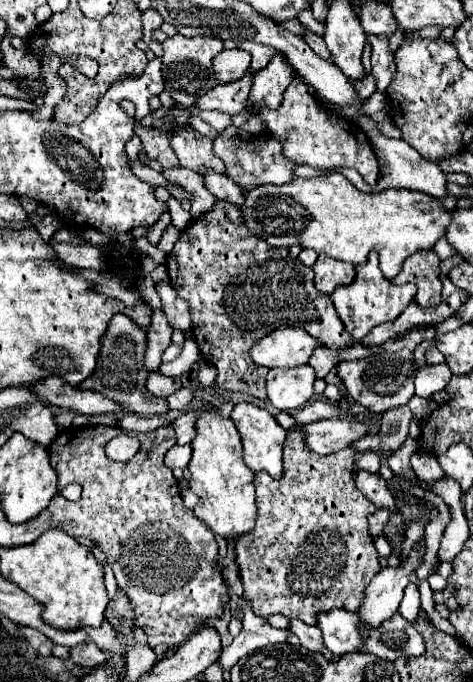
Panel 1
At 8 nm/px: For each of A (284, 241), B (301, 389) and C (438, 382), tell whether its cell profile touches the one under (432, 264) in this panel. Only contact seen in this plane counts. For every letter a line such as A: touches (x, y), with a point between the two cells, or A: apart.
A: touches (408, 257)
B: apart
C: apart

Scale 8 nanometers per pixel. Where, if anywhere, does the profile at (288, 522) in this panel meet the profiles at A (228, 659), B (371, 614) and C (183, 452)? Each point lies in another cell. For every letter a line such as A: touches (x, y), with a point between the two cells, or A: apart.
A: touches (252, 609)
B: touches (364, 589)
C: apart

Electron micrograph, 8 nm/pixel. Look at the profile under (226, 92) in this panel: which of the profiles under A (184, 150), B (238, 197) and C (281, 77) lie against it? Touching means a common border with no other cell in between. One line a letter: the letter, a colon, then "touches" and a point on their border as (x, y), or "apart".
A: apart
B: apart
C: touches (249, 90)

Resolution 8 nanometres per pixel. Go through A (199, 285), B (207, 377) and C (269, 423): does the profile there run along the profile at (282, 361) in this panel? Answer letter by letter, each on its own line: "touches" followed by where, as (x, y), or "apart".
A: touches (274, 331)
B: apart
C: apart

